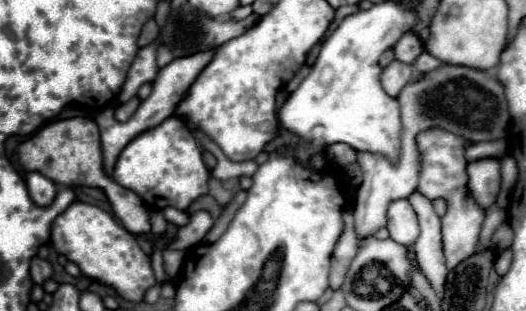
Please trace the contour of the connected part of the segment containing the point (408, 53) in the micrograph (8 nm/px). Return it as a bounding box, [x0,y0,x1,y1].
[393,33,423,63]

